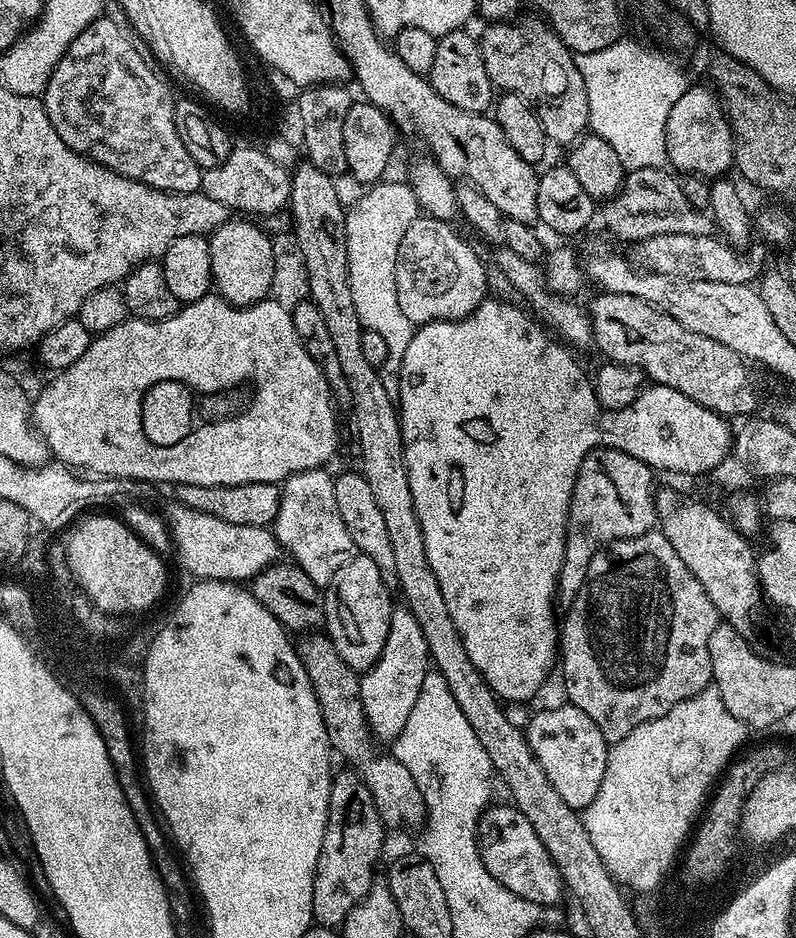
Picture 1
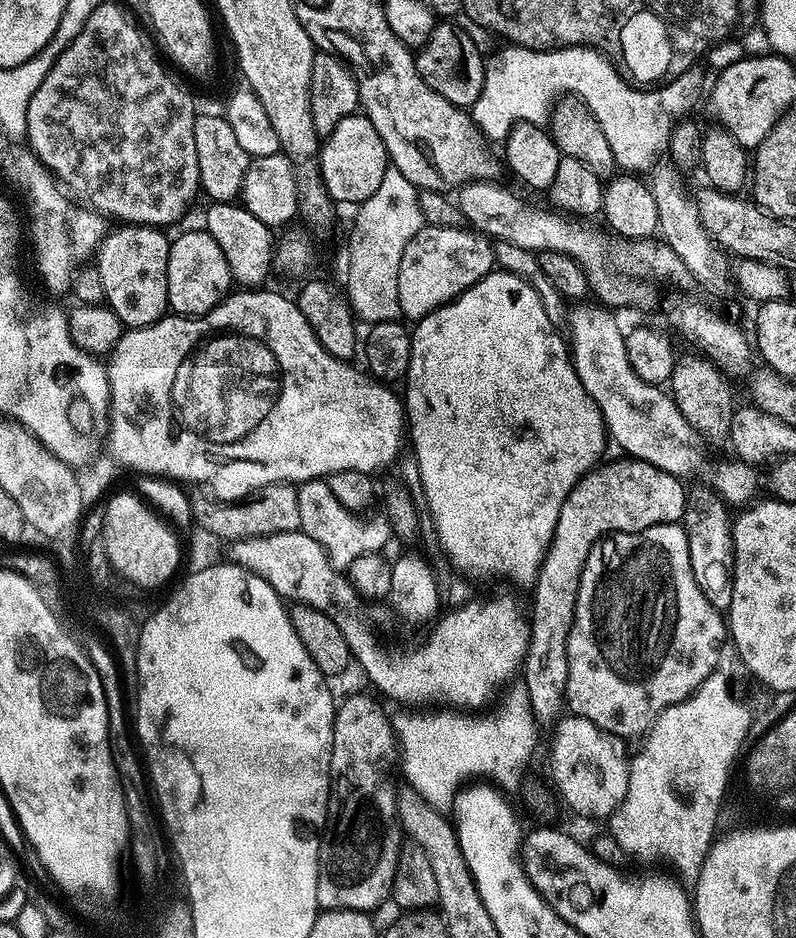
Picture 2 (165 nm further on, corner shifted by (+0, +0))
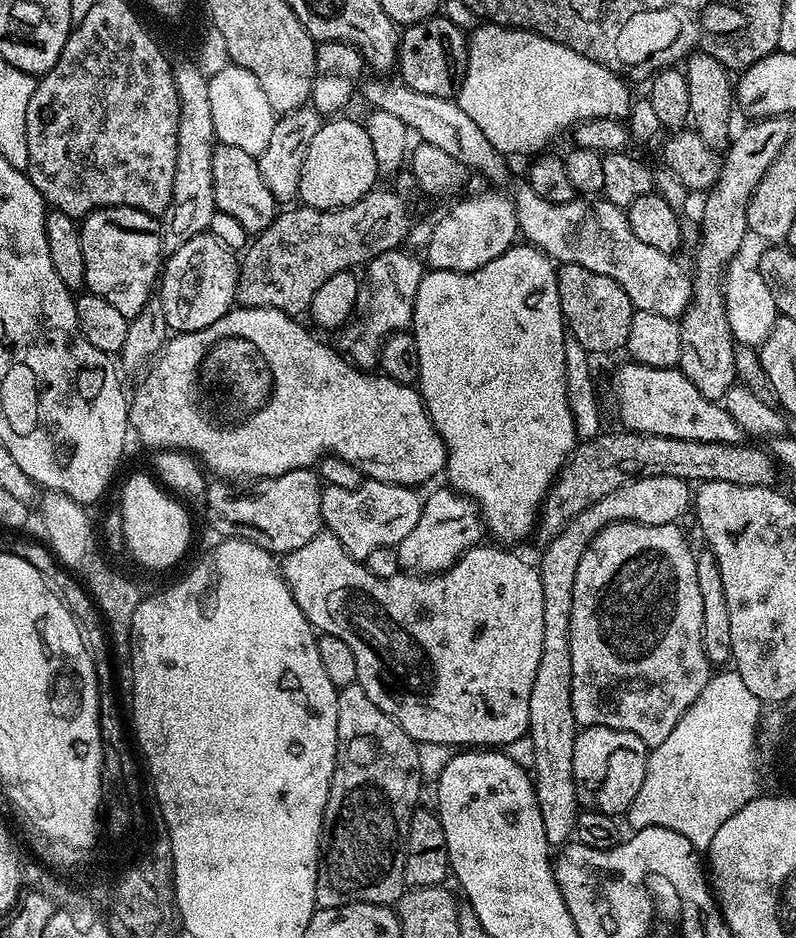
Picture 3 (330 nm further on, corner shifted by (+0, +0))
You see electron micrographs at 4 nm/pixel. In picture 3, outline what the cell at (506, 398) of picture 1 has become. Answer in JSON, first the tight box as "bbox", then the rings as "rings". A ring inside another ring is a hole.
{"bbox":[410,242,578,546],"rings":[[[517,242],[511,248],[507,248],[501,256],[494,258],[494,262],[486,262],[486,266],[473,272],[425,271],[416,291],[416,301],[412,311],[410,331],[418,346],[418,370],[420,371],[418,391],[424,400],[430,422],[442,438],[444,449],[448,451],[446,477],[448,476],[449,481],[447,480],[447,483],[455,491],[468,496],[476,503],[485,529],[489,533],[493,532],[500,539],[497,541],[508,546],[512,546],[515,540],[522,539],[527,532],[529,535],[535,529],[544,496],[578,444],[574,418],[570,414],[570,406],[566,398],[566,354],[564,353],[566,325],[558,298],[556,269],[557,265],[551,256],[527,242]]]}

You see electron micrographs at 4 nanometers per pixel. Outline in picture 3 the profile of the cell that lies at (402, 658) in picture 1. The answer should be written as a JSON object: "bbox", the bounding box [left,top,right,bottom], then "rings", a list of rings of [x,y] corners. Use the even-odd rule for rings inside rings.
{"bbox":[395,487,485,574],"rings":[[[443,487],[437,492],[432,492],[429,496],[423,497],[420,505],[420,517],[417,524],[414,525],[414,530],[410,530],[410,534],[406,534],[406,538],[402,538],[402,542],[395,547],[398,562],[405,573],[435,574],[444,572],[453,562],[460,559],[468,549],[477,547],[481,543],[480,535],[485,535],[484,521],[480,519],[480,509],[476,507],[476,503],[451,487]]]}

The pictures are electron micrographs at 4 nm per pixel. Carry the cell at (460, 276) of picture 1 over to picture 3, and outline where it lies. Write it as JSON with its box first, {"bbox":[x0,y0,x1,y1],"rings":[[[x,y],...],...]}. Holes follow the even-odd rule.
{"bbox":[422,190,517,272],"rings":[[[504,190],[492,191],[496,192],[484,192],[481,196],[465,195],[460,198],[465,200],[457,199],[457,204],[440,221],[432,224],[432,233],[428,235],[428,243],[422,252],[429,269],[437,272],[473,272],[486,266],[486,262],[494,262],[494,258],[517,243],[515,199],[509,193],[507,196],[500,192]]]}

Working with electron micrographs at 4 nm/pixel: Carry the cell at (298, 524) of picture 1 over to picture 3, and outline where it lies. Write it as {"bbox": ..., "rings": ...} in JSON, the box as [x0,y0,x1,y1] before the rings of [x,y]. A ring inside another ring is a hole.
{"bbox":[320,479,422,562],"rings":[[[365,479],[360,487],[342,490],[342,486],[327,485],[320,494],[323,527],[334,533],[338,542],[355,560],[361,562],[374,550],[395,548],[414,530],[420,517],[422,496],[415,487]]]}

